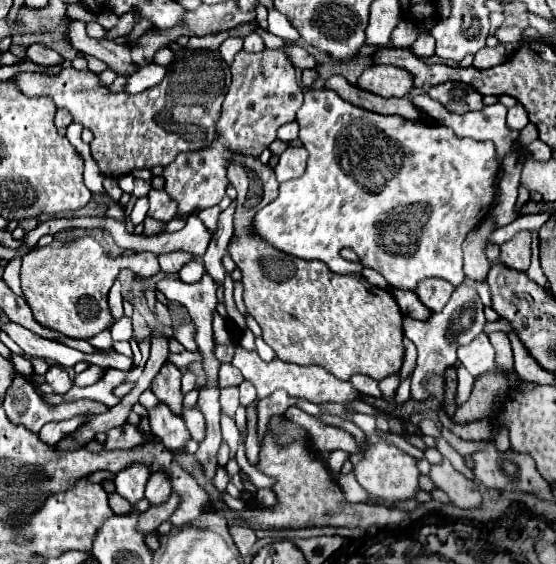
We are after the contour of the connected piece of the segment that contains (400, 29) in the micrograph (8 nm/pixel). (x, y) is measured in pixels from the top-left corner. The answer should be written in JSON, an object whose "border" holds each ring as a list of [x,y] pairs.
{"border":[[[400,22],[392,32],[392,46],[394,48],[410,48],[418,36],[418,30],[410,22]]]}

